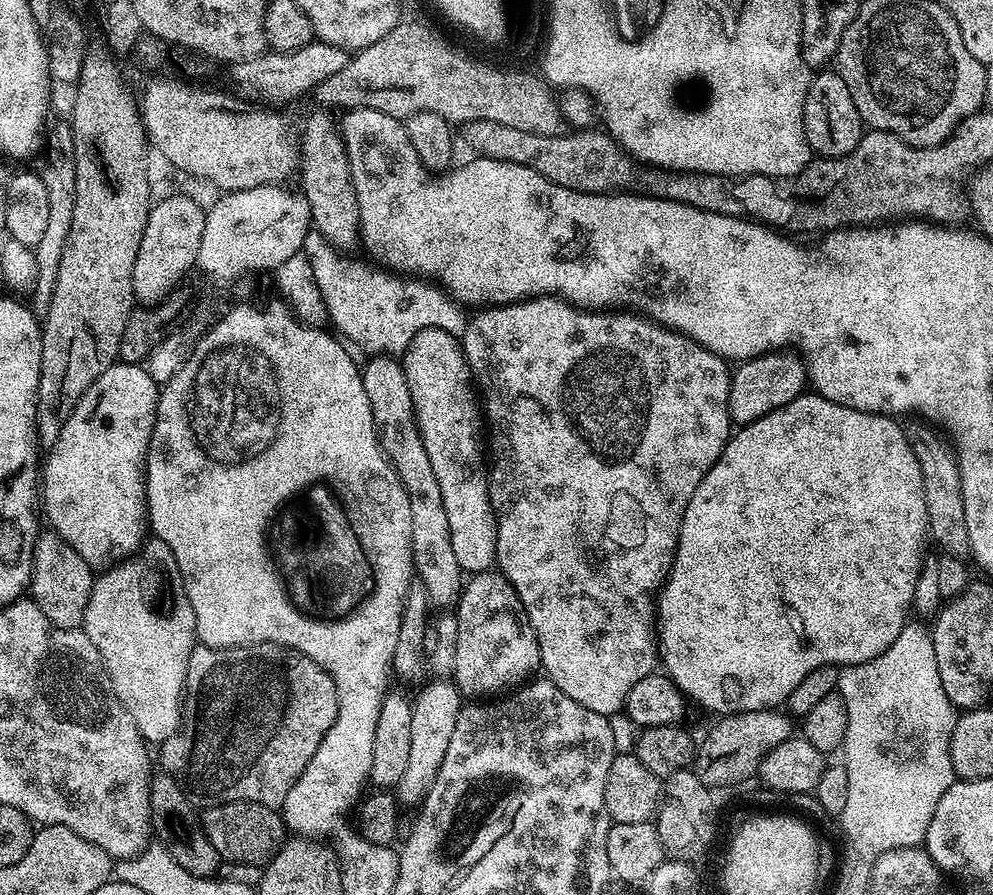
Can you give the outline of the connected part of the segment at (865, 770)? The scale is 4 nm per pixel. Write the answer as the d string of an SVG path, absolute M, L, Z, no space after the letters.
M905 623L902 634L878 658L841 667L836 683L836 691L846 702L848 721L842 763L846 774L850 774L846 810L842 810L838 824L844 836L852 832L854 850L860 851L864 866L895 848L923 845L930 818L934 818L942 794L958 780L950 762L950 734L958 712L942 690L942 678L938 678L938 658L934 654L931 631L923 623L912 623Z

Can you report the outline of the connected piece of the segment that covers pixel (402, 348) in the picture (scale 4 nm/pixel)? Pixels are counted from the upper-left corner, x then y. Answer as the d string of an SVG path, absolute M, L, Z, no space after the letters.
M315 230L306 234L303 254L310 258L314 282L318 282L322 302L326 302L331 327L347 343L358 346L361 353L369 357L399 357L408 349L408 343L427 328L463 337L466 316L460 313L463 312L461 305L437 285L418 278L403 278L374 266L367 268L362 261L351 260L348 257L351 255L328 243L324 235Z

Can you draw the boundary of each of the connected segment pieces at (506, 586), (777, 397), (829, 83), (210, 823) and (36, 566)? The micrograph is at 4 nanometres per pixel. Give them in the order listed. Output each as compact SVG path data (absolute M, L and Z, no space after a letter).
M489 570L475 573L469 580L454 609L458 622L454 683L465 697L488 698L491 692L523 685L533 675L531 672L541 667L538 638L514 586L503 574Z
M770 352L767 356L755 356L752 360L743 361L740 368L731 373L730 394L728 395L728 415L731 423L736 426L743 426L786 406L794 398L798 398L805 391L808 384L808 373L805 372L803 363L799 359L787 360L780 352Z
M820 70L813 75L806 94L804 103L806 138L817 157L845 156L854 150L854 146L858 146L860 137L866 131L862 108L854 92L848 89L847 82L838 73L824 71L828 70Z
M235 800L233 804L216 804L203 809L202 823L210 846L218 850L221 861L232 864L257 864L263 866L275 856L286 842L284 817L277 809L254 802Z
M41 531L34 542L32 555L32 582L30 599L59 628L79 629L84 623L86 602L90 602L94 569L78 554L74 554L74 546L70 546L56 532Z

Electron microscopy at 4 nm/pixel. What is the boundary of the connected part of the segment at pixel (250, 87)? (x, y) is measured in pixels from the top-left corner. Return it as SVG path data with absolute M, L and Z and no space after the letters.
M319 42L307 44L293 52L268 50L264 55L256 56L239 65L237 72L240 73L236 76L236 88L248 102L259 102L264 106L288 104L291 100L306 95L307 92L309 95L319 84L326 82L330 74L338 74L338 70L348 65L349 59L349 53L345 49Z

